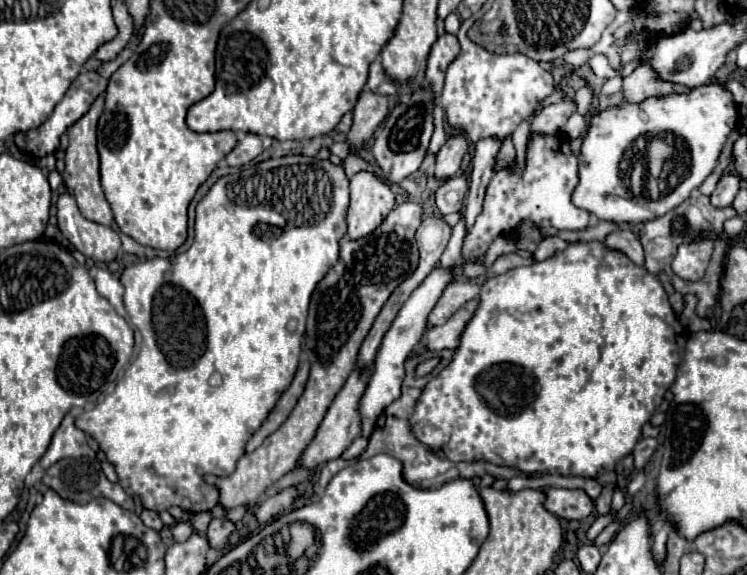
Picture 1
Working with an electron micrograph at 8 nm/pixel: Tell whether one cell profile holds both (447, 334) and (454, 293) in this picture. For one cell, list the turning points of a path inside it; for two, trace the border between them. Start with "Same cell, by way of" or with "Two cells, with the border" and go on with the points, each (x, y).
Two cells, with the border (429, 326), (443, 325), (461, 306), (464, 306), (471, 300), (478, 299)

